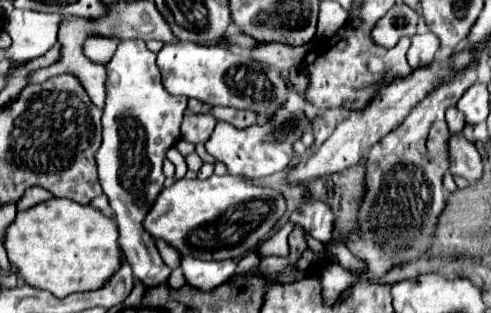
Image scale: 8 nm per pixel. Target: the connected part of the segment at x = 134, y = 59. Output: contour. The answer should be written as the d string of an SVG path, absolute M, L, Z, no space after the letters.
M124 40L114 58L106 64L106 72L108 94L102 116L102 146L96 152L100 184L116 214L120 248L132 266L134 276L146 286L160 286L166 284L170 270L160 260L156 242L144 232L142 222L164 188L166 176L162 172L162 160L166 158L168 148L180 138L186 98L166 92L156 66L156 54L146 48L144 40Z

